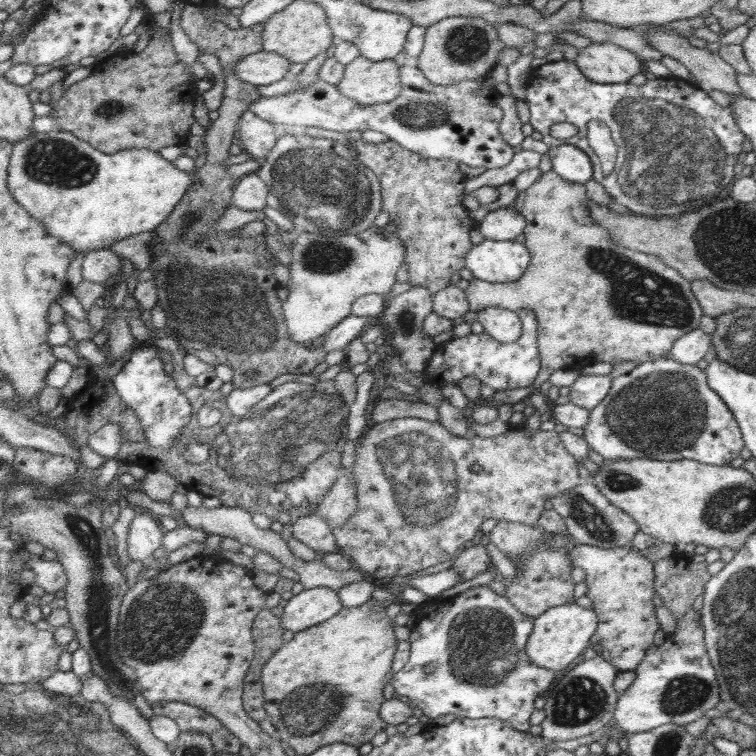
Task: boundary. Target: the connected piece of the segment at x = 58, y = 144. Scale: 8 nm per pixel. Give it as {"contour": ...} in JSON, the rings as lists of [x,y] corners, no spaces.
{"contour":[[[54,127],[51,132],[34,132],[29,138],[14,145],[11,153],[8,175],[8,189],[10,190],[12,197],[16,199],[32,217],[44,223],[48,235],[58,237],[60,241],[66,242],[69,246],[72,246],[78,254],[81,251],[88,254],[100,249],[109,249],[114,242],[124,240],[135,234],[153,231],[159,224],[162,224],[162,222],[166,220],[167,216],[172,214],[174,207],[180,202],[180,199],[184,197],[184,194],[189,190],[189,187],[196,181],[193,172],[179,170],[173,162],[168,162],[166,158],[162,158],[158,151],[153,152],[152,150],[146,149],[132,149],[120,150],[115,154],[103,154],[102,152],[95,150],[92,146],[89,146],[88,143],[80,141],[76,136],[73,136],[68,132],[63,132],[57,127]]]}

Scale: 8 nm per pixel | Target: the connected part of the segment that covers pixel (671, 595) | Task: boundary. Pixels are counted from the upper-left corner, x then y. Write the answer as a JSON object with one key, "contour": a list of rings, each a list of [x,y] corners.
{"contour":[[[684,555],[668,556],[668,558],[658,558],[654,565],[655,592],[661,599],[663,606],[670,609],[672,615],[679,620],[683,620],[687,610],[693,608],[694,601],[702,595],[706,583],[711,579],[711,574],[707,570],[707,563],[694,562]]]}

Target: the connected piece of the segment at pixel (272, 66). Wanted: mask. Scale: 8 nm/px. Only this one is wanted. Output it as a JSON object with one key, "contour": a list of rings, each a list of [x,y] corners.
{"contour":[[[264,50],[248,54],[234,62],[234,74],[253,85],[269,85],[288,76],[288,58]]]}

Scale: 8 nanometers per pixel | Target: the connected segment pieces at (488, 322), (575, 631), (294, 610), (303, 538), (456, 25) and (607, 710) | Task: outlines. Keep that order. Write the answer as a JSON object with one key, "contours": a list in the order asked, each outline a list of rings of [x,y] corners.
{"contours":[[[[488,306],[477,312],[477,315],[484,332],[498,342],[516,342],[522,336],[522,322],[517,311]]],[[[576,603],[556,606],[545,610],[533,620],[533,632],[527,639],[526,655],[536,666],[552,673],[564,671],[587,650],[588,643],[595,634],[598,618],[594,609],[581,608]]],[[[327,587],[305,589],[288,600],[280,625],[296,634],[328,621],[342,608],[337,591]]],[[[316,514],[302,516],[288,525],[293,537],[306,544],[308,548],[314,550],[319,556],[337,550],[335,536],[326,522],[318,518]]],[[[452,16],[427,27],[417,67],[435,85],[452,85],[463,80],[480,81],[490,76],[503,48],[495,26],[488,24],[484,18]]],[[[596,656],[578,664],[556,686],[546,693],[546,704],[543,709],[546,719],[540,724],[542,736],[550,741],[568,741],[576,738],[598,735],[606,725],[613,720],[617,700],[620,696],[614,690],[614,681],[617,671],[601,657]]]]}

